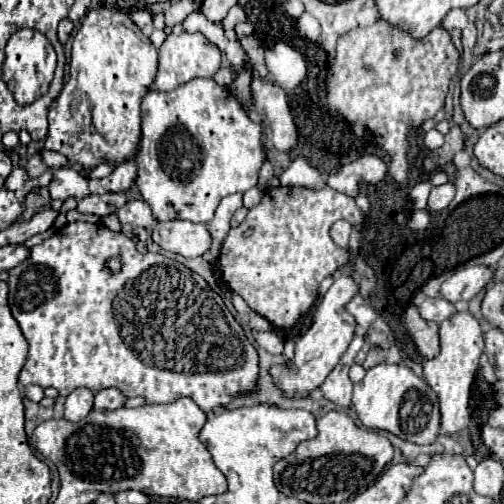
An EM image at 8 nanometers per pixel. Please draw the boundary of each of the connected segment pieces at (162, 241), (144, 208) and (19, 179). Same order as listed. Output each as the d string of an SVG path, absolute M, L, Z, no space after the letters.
M166 221L158 223L152 231L152 239L166 251L182 257L200 257L210 249L212 235L206 223L192 221Z
M128 201L118 211L118 217L122 225L130 225L130 227L150 227L154 223L150 205L146 201Z
M14 167L14 171L10 173L10 177L6 179L6 189L10 191L18 191L24 187L24 183L28 181L28 173L24 167Z

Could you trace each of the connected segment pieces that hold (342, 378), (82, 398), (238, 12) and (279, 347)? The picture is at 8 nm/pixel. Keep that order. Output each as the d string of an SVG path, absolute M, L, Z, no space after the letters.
M356 333L354 341L350 343L348 351L344 353L344 357L340 359L340 363L332 369L332 373L324 379L324 383L320 385L320 391L326 399L330 399L332 403L336 403L338 407L350 407L350 399L352 399L352 381L348 379L348 369L354 363L356 353L364 347L364 335Z
M84 387L74 389L64 403L64 419L72 423L84 419L90 413L92 403L94 403L94 393L90 389L84 389Z
M237 4L230 9L224 21L220 23L220 26L223 28L224 31L226 31L229 29L234 29L236 24L240 22L245 22L246 20L247 20L247 15L243 7Z
M270 331L270 333L252 333L254 335L254 339L256 339L256 343L262 347L262 349L266 349L268 353L272 353L272 355L282 355L282 351L284 351L284 341L274 333L274 331Z

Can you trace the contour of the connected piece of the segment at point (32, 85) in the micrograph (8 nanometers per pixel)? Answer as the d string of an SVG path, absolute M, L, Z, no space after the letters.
M20 29L20 31L16 31L8 39L4 53L6 53L4 65L2 65L4 83L12 91L18 105L32 103L34 99L48 93L48 85L52 83L52 77L54 77L56 53L54 53L52 43L40 31L36 31L36 29Z

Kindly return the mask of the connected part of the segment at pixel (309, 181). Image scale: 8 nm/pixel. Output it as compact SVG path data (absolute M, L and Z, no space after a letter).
M303 157L292 161L279 179L280 184L286 187L310 187L310 189L324 187L320 171L316 167L312 167Z

